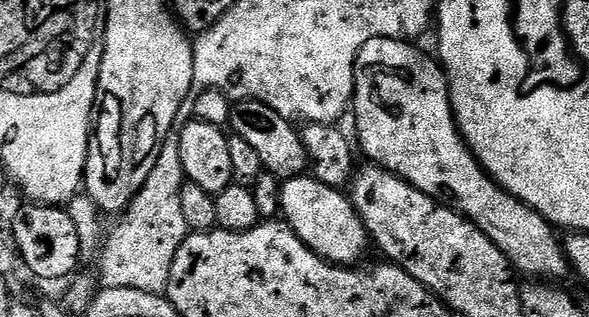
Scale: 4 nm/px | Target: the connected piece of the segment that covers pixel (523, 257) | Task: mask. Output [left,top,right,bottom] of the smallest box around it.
[354,38,570,282]

